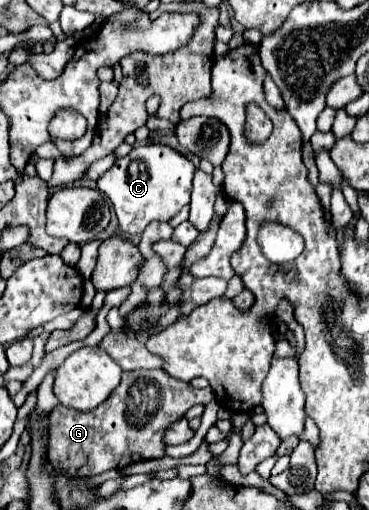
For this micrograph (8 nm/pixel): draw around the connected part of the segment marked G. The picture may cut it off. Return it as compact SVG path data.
M164 370L122 372L122 382L98 408L78 412L58 404L50 412L50 466L70 474L72 478L90 478L140 460L162 458L164 430L172 422L184 418L194 404L208 404L212 398L214 392L210 388L198 390L190 382L170 378Z

